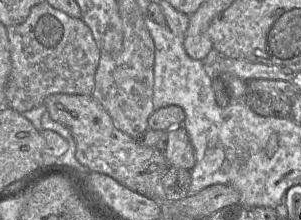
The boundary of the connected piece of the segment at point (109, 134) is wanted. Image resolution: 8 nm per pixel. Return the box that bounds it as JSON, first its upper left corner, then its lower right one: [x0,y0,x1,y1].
[44,94,174,204]

